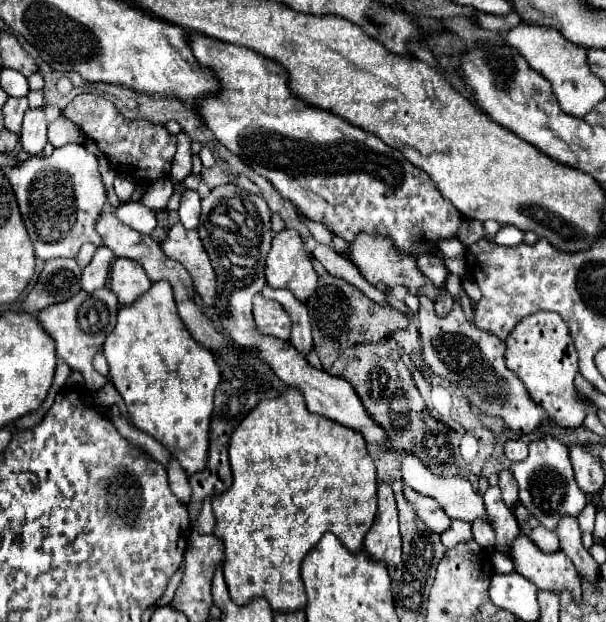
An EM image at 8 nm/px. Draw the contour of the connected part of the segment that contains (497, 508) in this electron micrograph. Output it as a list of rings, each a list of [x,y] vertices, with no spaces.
[[[490,486],[490,488],[484,492],[484,502],[486,502],[486,508],[488,508],[490,516],[494,518],[496,550],[500,550],[500,552],[504,552],[504,554],[508,556],[510,542],[520,534],[516,516],[514,516],[514,514],[508,510],[508,506],[504,504],[498,486]]]

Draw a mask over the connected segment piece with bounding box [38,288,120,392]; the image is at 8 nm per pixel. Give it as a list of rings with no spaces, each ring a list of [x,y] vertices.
[[[100,288],[92,294],[80,290],[74,298],[60,302],[60,304],[52,304],[38,314],[40,324],[56,342],[56,356],[66,360],[72,370],[82,372],[84,384],[88,390],[98,392],[106,384],[106,376],[98,374],[92,368],[92,358],[96,352],[102,350],[102,344],[104,344],[108,332],[112,332],[112,328],[116,326],[116,312],[118,310],[120,310],[120,304],[118,304],[116,294],[108,288]]]

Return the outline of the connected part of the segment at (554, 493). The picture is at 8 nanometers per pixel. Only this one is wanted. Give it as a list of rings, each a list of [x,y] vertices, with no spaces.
[[[552,436],[530,442],[528,458],[522,460],[522,462],[512,462],[510,472],[514,474],[514,478],[518,482],[520,502],[548,530],[556,530],[558,520],[562,516],[566,516],[566,514],[568,516],[578,516],[582,512],[582,508],[586,506],[586,494],[576,484],[574,470],[572,470],[570,458],[568,458],[568,448]]]

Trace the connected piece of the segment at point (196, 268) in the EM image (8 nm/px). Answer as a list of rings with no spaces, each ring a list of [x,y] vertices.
[[[180,222],[174,224],[162,242],[162,250],[168,258],[180,262],[190,272],[202,302],[212,306],[216,300],[216,274],[206,250],[202,248],[198,230],[186,230]]]

